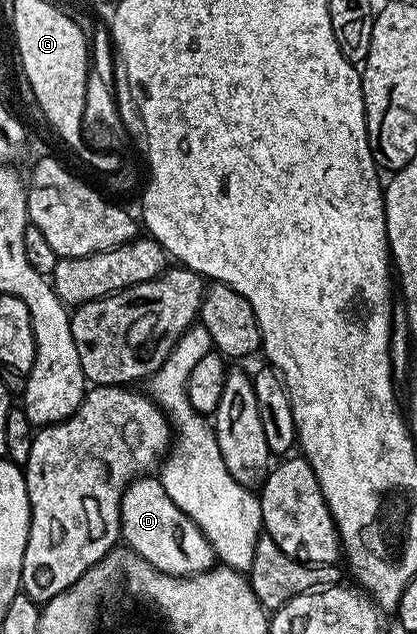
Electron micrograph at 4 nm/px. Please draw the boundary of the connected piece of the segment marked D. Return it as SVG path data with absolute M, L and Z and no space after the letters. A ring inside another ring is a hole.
M139 475L127 485L120 499L120 523L121 540L136 555L140 555L140 559L150 563L156 571L167 573L170 577L190 577L194 573L204 572L215 564L214 548L210 546L200 527L196 527L196 523L192 523L192 519L188 519L188 515L184 515L184 511L180 511L176 503L172 503L172 499L168 499L157 476Z

